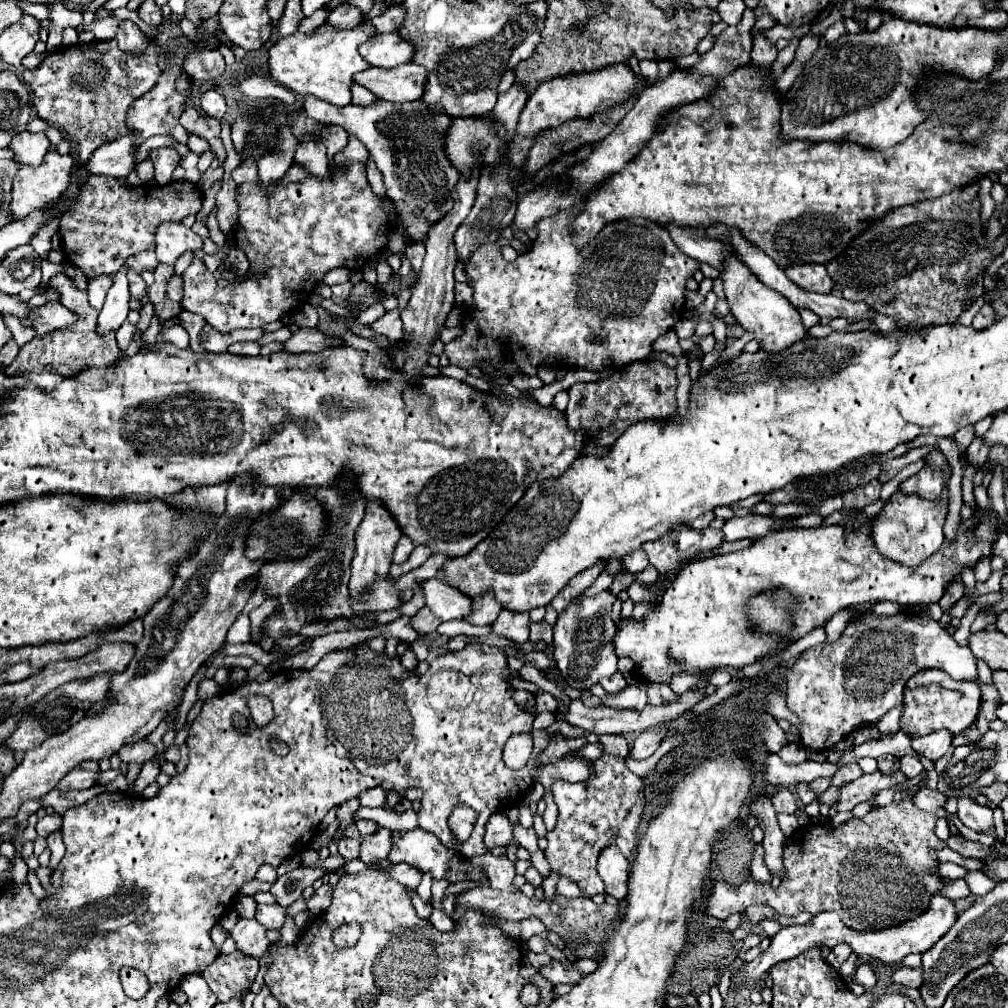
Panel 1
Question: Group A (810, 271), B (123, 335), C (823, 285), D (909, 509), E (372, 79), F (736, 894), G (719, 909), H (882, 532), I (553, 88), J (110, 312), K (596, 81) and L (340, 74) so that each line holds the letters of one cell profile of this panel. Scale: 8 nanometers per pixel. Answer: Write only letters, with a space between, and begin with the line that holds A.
A C
B
D H
E
F G
I K
J
L

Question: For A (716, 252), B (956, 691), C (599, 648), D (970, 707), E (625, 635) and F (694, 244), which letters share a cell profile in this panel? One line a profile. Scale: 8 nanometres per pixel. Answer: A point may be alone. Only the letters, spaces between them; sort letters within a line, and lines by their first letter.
A F
B D
C
E

